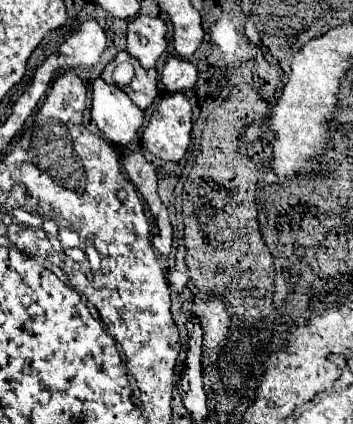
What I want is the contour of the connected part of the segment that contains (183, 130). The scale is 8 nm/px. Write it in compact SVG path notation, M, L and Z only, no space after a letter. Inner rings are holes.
M183 93L163 97L143 131L143 145L159 159L179 161L191 143L191 103Z

